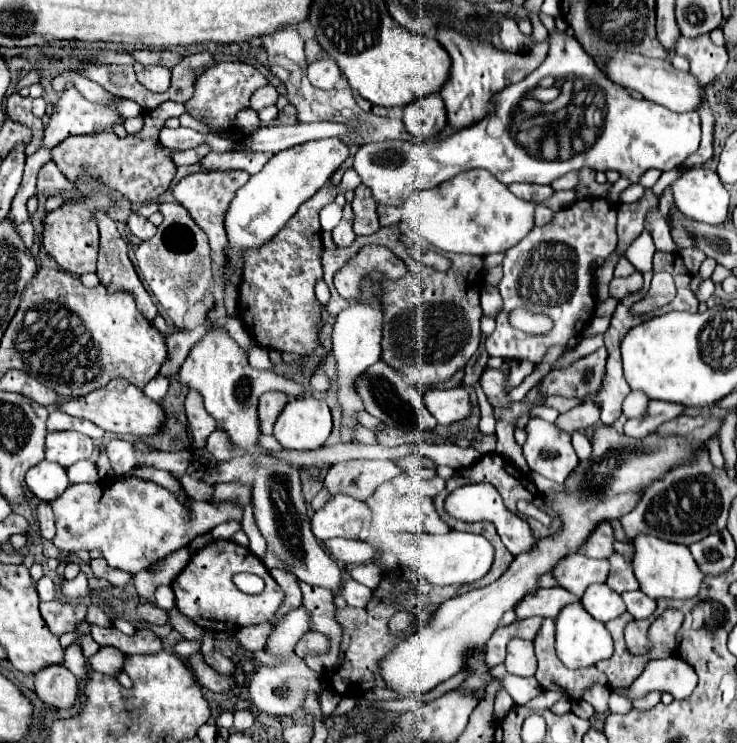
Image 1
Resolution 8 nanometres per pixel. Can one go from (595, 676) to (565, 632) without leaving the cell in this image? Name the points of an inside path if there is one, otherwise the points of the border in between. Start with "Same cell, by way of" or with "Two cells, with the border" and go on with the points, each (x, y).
Two cells, with the border (555, 620), (555, 653), (556, 656), (564, 663), (564, 666), (567, 666), (571, 669), (578, 669), (596, 665)

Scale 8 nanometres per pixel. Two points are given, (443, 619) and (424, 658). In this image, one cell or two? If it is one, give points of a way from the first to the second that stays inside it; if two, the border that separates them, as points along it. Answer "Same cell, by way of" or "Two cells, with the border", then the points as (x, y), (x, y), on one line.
Same cell, by way of (436, 640)

